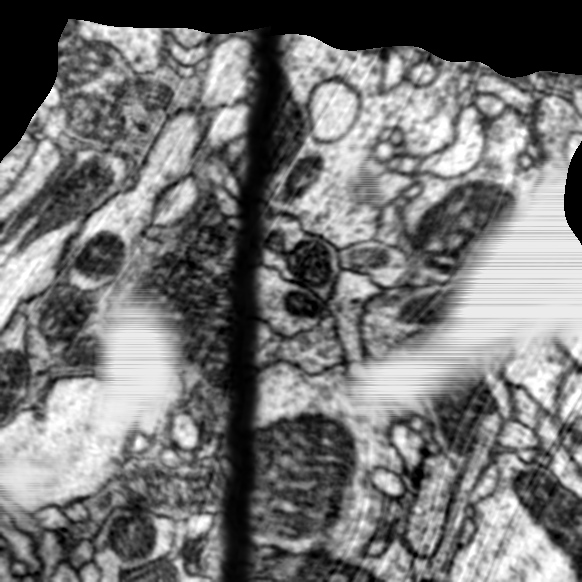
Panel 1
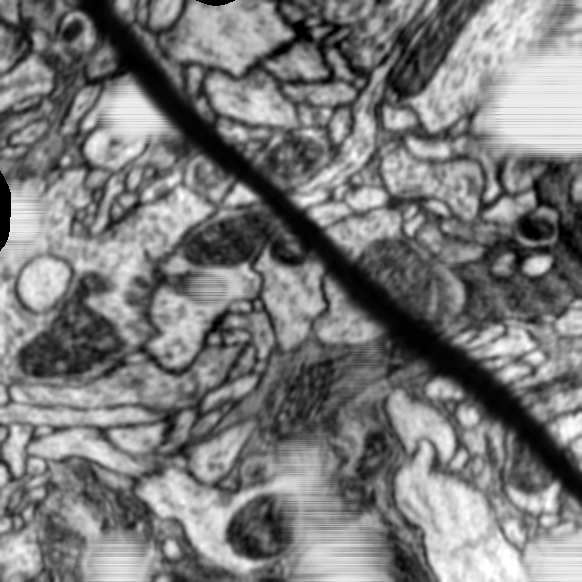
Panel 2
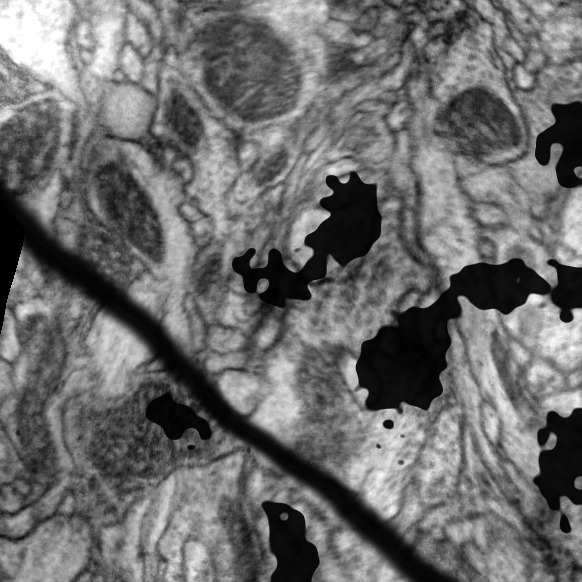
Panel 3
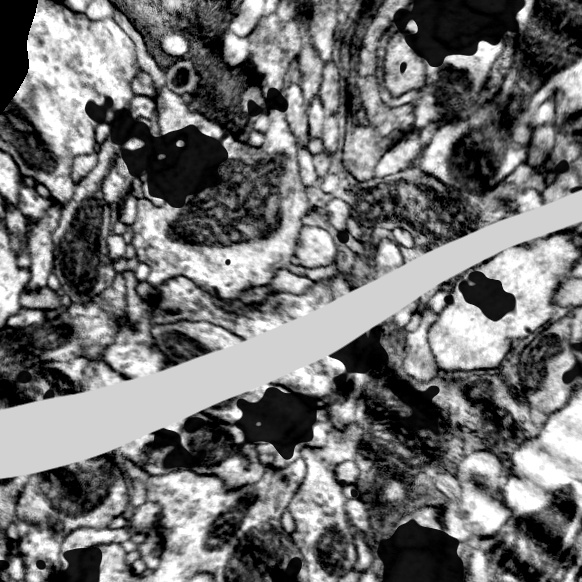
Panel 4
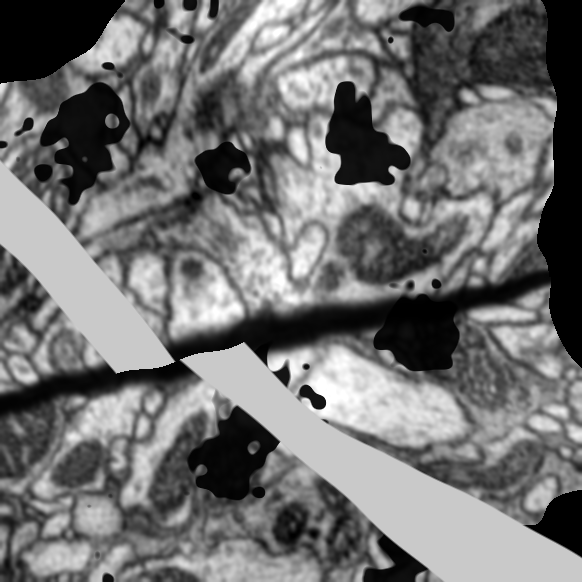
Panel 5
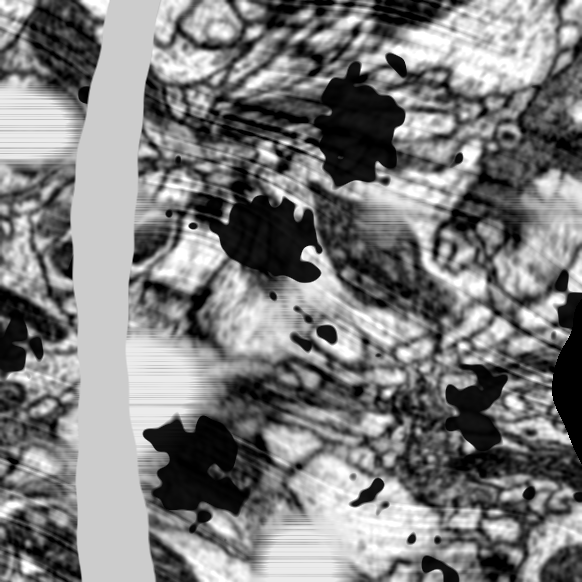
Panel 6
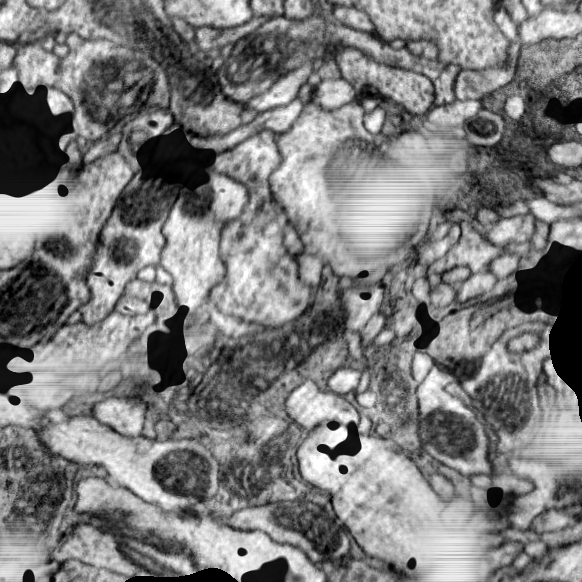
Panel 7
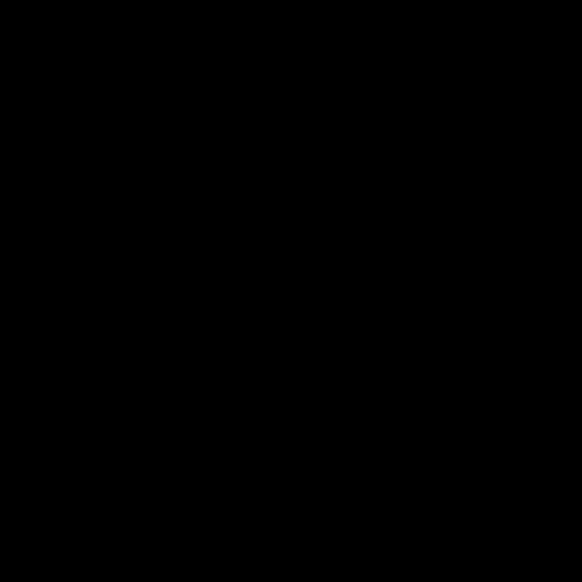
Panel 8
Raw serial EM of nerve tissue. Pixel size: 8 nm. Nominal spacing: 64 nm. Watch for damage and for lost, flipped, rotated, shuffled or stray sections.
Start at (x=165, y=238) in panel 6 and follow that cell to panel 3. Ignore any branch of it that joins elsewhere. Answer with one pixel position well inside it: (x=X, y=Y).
(x=337, y=169)

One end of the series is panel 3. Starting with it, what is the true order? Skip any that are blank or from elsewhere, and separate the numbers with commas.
3, 5, 6, 4, 1, 7, 2

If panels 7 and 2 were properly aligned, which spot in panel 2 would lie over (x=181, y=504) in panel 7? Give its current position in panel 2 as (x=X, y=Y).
(x=253, y=563)

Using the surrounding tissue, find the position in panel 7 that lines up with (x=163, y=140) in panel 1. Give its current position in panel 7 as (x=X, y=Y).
(x=51, y=445)

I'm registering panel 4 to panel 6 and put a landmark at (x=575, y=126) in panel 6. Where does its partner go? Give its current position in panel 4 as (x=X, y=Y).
(x=183, y=19)

